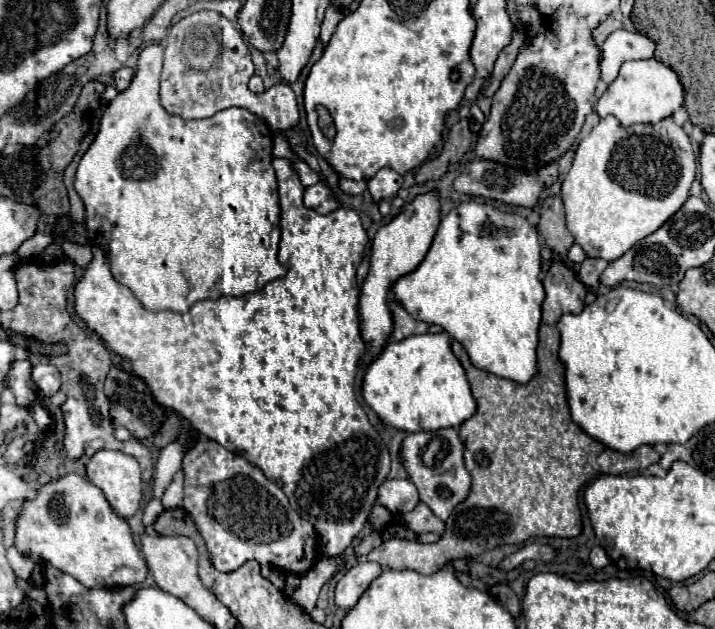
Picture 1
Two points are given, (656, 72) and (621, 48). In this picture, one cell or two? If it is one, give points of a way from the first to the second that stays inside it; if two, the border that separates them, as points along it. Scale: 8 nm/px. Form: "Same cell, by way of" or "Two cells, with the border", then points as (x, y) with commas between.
Two cells, with the border (608, 85), (616, 79), (620, 72), (620, 67), (626, 61), (655, 58)

